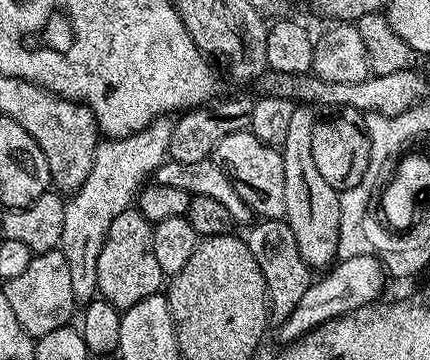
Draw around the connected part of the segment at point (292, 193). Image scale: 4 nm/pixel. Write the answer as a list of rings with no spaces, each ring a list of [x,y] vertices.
[[[297,104],[294,105],[291,112],[291,120],[287,124],[287,140],[283,140],[283,144],[279,147],[281,151],[281,159],[283,160],[283,200],[285,201],[285,217],[284,221],[289,223],[291,232],[295,232],[295,240],[299,244],[299,252],[303,252],[303,260],[311,268],[317,268],[317,266],[325,266],[321,268],[329,268],[338,261],[337,249],[339,248],[339,230],[340,230],[340,193],[331,188],[331,184],[327,184],[327,180],[323,180],[323,176],[319,172],[319,168],[315,165],[315,156],[311,153],[311,132],[315,132],[315,124],[317,123],[319,114],[312,105],[309,104]]]

